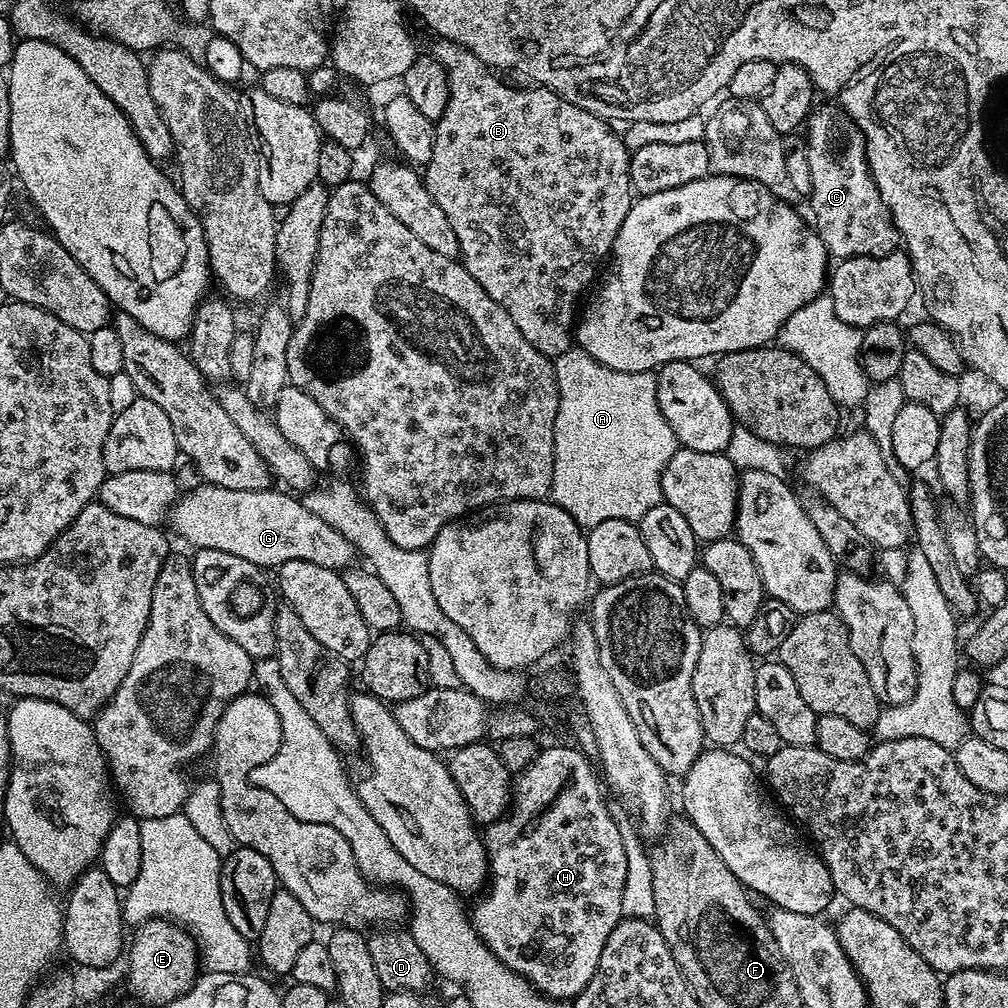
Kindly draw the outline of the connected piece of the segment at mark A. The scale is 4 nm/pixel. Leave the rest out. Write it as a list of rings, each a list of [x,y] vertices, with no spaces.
[[[578,346],[567,348],[562,355],[555,357],[554,367],[558,382],[558,418],[554,418],[554,478],[550,493],[552,503],[566,510],[566,514],[570,514],[570,518],[574,518],[574,522],[585,530],[598,526],[598,522],[606,522],[610,518],[639,522],[646,514],[646,510],[654,510],[654,506],[662,503],[664,499],[662,474],[666,470],[666,462],[674,458],[678,447],[674,430],[670,430],[670,422],[662,418],[662,410],[658,406],[658,386],[655,375],[651,372],[610,370],[610,366],[602,366]]]

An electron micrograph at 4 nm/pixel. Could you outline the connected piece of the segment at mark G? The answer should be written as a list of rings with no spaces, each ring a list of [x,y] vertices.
[[[200,482],[198,484],[199,485],[193,492],[188,492],[185,496],[183,493],[170,509],[170,524],[172,520],[173,530],[176,531],[186,543],[193,544],[193,549],[199,550],[202,548],[209,548],[210,550],[226,550],[226,554],[238,554],[238,558],[246,558],[246,562],[254,562],[257,566],[265,570],[279,570],[286,562],[298,562],[299,560],[302,562],[314,562],[314,566],[326,566],[327,568],[343,570],[355,561],[352,559],[357,559],[358,553],[356,547],[354,547],[342,533],[338,530],[334,530],[334,526],[330,526],[322,518],[318,518],[318,514],[314,514],[304,505],[303,499],[297,498],[287,491],[279,490],[280,492],[274,492],[275,490],[267,490],[255,492],[254,490],[223,489],[222,486],[207,484],[205,482]]]

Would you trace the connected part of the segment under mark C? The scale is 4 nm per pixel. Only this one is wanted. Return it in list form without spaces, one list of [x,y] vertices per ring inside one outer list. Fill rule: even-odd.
[[[813,107],[811,116],[806,121],[806,132],[808,128],[808,180],[812,183],[812,216],[816,219],[814,223],[815,231],[820,233],[820,240],[824,244],[829,257],[837,261],[849,260],[855,256],[888,256],[891,252],[897,251],[901,247],[900,232],[892,222],[892,216],[888,213],[888,207],[884,204],[884,199],[880,197],[880,187],[872,180],[872,171],[868,168],[868,154],[866,151],[866,141],[859,131],[852,132],[854,124],[851,119],[846,118],[845,113],[839,107],[820,108]]]

